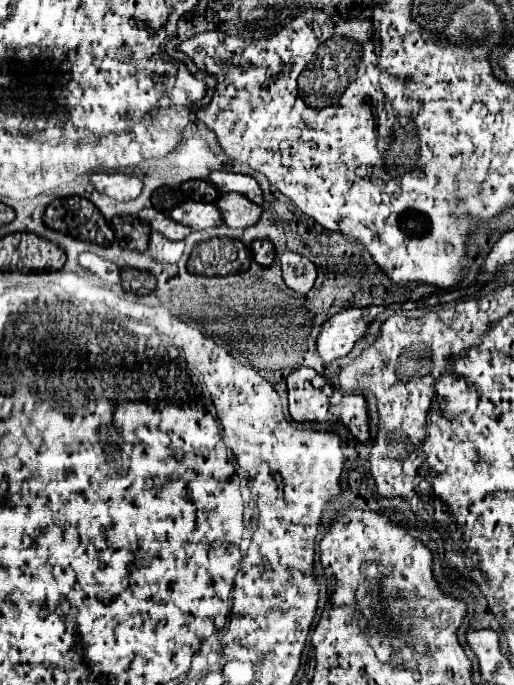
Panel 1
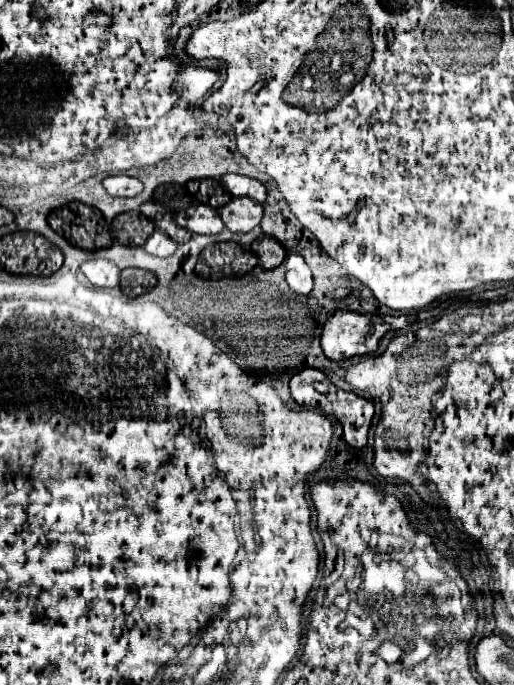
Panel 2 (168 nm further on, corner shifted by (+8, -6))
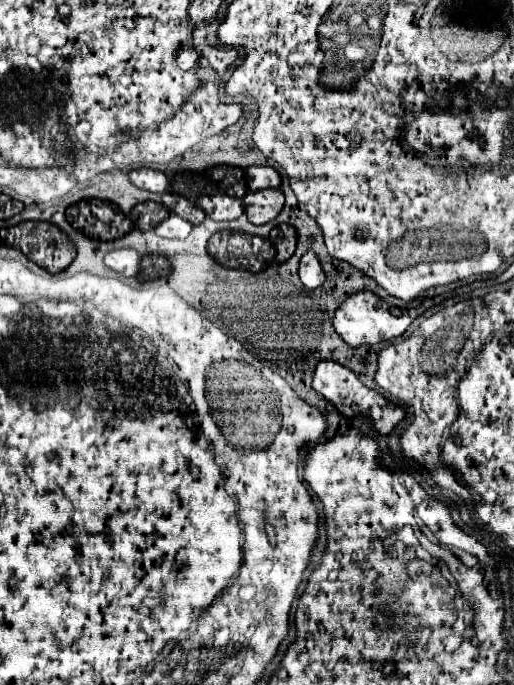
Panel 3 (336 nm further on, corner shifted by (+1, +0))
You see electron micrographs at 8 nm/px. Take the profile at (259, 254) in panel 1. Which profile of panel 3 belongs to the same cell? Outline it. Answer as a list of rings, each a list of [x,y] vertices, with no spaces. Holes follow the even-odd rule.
[[[279,224],[269,234],[271,244],[275,244],[275,262],[285,262],[293,256],[297,244],[297,232],[289,224]]]

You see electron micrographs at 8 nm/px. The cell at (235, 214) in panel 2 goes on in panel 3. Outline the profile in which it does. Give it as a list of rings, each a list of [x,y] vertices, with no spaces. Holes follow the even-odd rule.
[[[259,190],[259,192],[247,192],[243,196],[245,214],[251,224],[265,224],[273,220],[281,212],[283,202],[285,196],[281,190]]]

